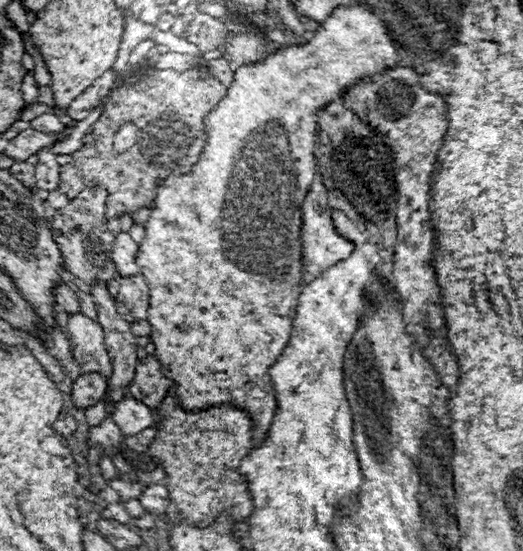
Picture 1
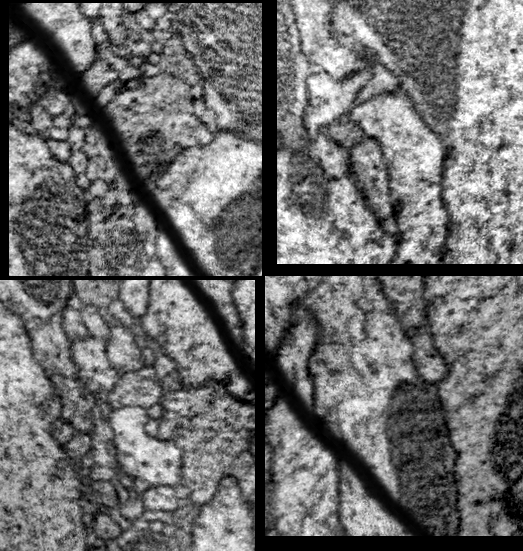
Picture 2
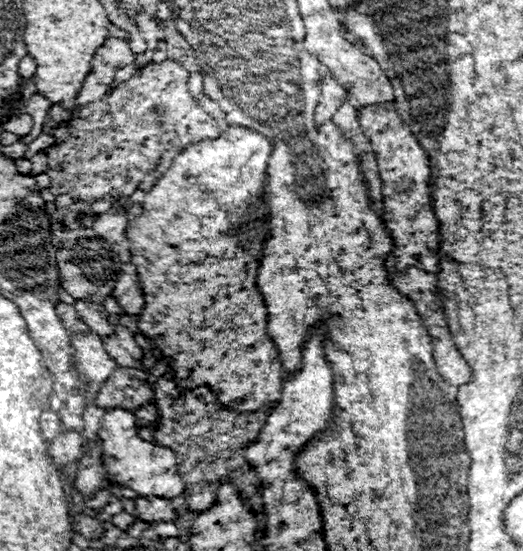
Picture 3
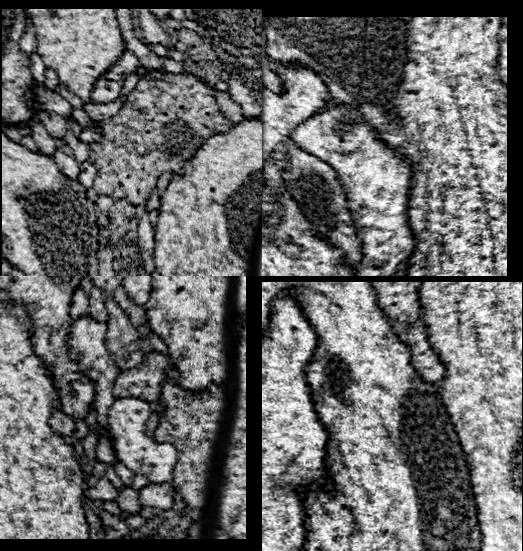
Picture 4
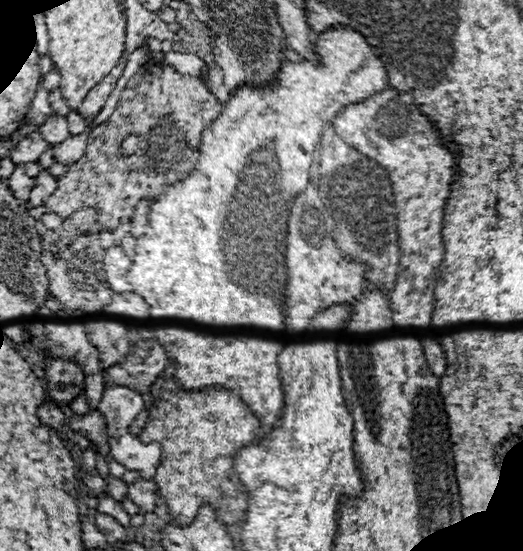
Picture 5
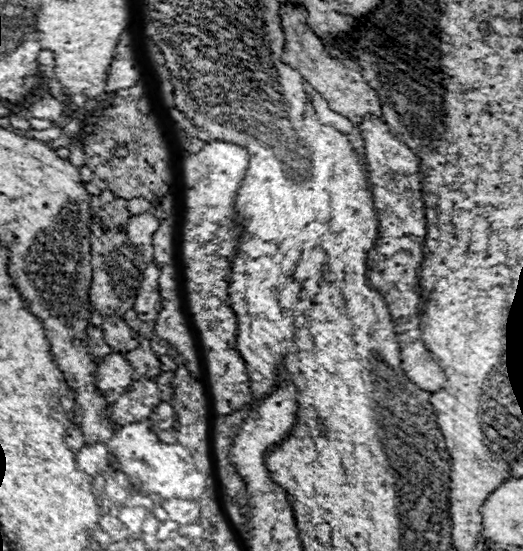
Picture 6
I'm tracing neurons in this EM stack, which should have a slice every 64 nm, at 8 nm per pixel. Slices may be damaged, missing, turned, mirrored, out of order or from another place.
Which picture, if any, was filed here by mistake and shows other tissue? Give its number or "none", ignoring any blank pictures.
none

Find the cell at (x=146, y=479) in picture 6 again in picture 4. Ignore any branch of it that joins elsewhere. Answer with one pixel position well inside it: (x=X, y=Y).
(x=139, y=453)

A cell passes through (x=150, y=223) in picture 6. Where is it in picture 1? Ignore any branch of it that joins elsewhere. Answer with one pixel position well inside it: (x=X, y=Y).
(x=125, y=248)

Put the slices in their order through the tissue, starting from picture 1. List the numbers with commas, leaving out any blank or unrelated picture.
1, 5, 4, 2, 3, 6

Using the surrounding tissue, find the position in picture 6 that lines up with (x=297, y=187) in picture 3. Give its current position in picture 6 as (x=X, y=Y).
(x=286, y=180)

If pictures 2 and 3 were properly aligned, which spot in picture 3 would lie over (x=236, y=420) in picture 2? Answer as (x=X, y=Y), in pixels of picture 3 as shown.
(x=231, y=431)

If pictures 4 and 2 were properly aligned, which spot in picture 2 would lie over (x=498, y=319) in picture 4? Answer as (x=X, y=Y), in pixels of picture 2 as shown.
(x=502, y=321)

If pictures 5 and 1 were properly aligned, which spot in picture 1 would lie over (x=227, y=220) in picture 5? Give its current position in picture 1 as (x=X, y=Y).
(x=229, y=201)

